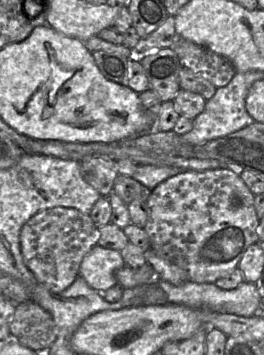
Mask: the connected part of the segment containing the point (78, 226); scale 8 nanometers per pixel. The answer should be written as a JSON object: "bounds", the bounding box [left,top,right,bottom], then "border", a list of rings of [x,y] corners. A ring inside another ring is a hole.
{"bounds":[20,207,100,294],"border":[[[54,207],[44,209],[33,215],[20,231],[20,247],[26,267],[34,274],[36,280],[54,294],[67,289],[79,277],[83,258],[98,245],[100,228],[92,221],[90,215],[74,208]]]}

